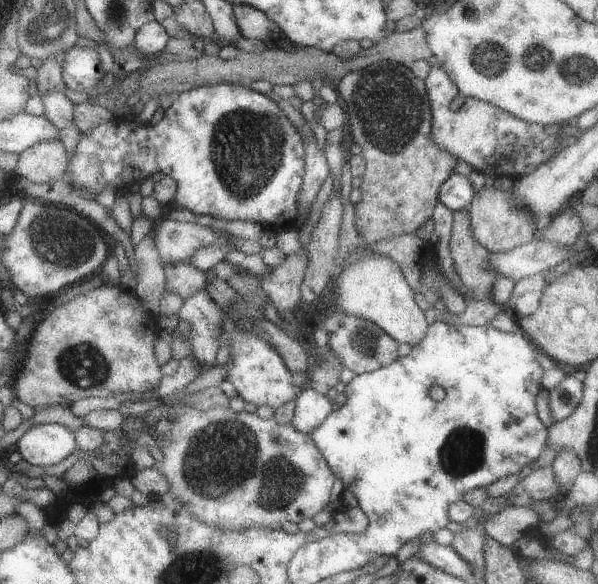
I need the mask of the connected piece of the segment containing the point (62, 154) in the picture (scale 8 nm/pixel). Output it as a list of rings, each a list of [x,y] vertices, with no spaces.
[[[58,139],[42,140],[23,151],[13,174],[31,183],[53,184],[62,180],[67,168],[66,148]]]

